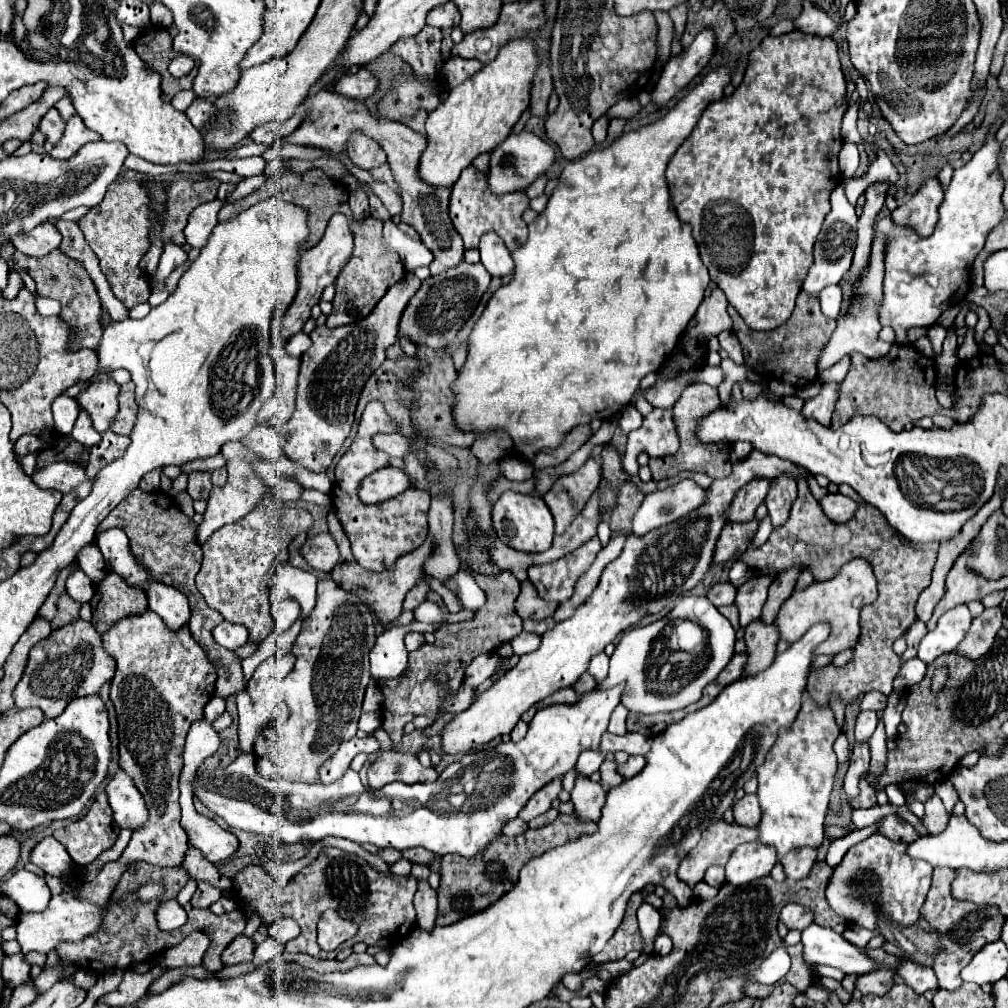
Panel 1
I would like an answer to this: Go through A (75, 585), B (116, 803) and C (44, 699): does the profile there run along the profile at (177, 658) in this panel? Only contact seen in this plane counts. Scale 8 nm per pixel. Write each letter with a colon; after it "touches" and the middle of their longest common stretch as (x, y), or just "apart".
A: apart
B: touches (140, 794)
C: touches (110, 656)

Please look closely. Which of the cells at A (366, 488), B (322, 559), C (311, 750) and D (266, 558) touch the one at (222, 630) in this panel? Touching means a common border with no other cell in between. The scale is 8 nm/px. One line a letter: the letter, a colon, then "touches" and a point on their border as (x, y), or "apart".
A: apart
B: apart
C: apart
D: touches (240, 624)

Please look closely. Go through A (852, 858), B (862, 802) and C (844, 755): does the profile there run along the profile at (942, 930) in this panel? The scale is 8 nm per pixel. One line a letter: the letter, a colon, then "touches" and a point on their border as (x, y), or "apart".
A: touches (927, 892)
B: apart
C: apart

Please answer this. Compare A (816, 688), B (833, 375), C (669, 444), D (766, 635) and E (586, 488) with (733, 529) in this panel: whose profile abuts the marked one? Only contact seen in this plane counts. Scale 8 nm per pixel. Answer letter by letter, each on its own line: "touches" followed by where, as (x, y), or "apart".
A: touches (743, 552)
B: apart
C: apart
D: apart
E: apart

